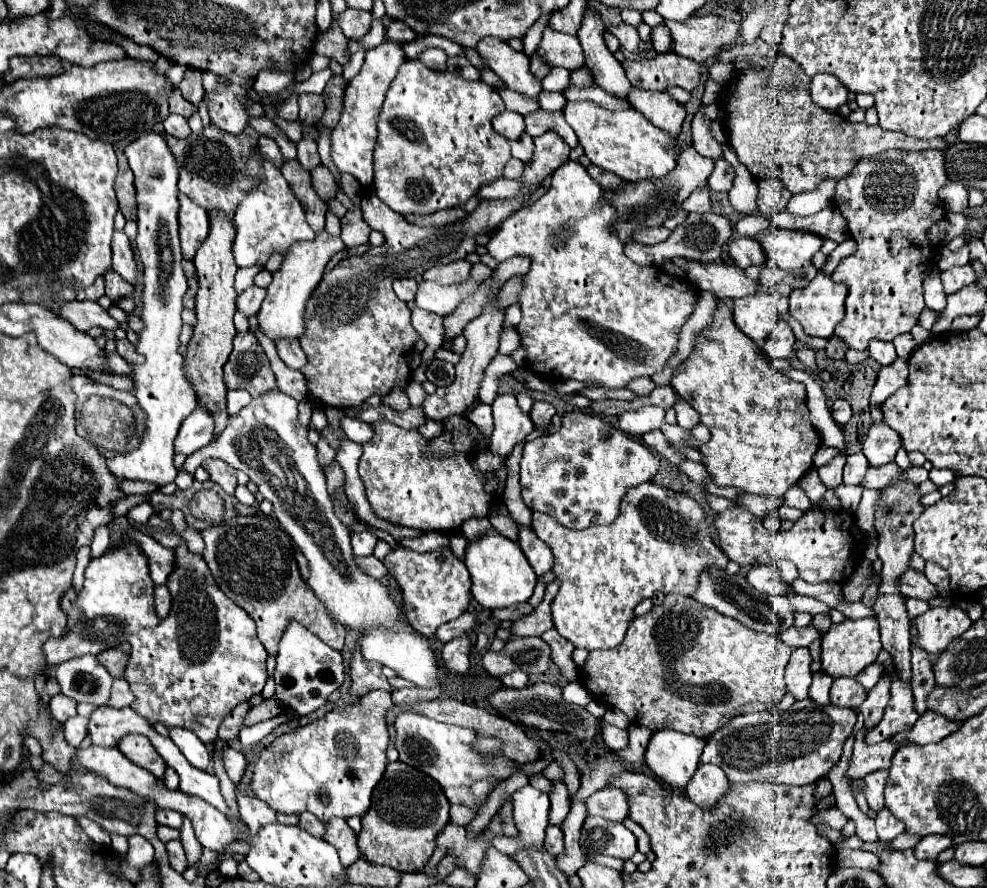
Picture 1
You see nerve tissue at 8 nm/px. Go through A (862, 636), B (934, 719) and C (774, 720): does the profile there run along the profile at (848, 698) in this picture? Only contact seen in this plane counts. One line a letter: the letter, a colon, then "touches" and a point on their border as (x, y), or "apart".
A: touches (844, 675)
B: apart
C: touches (841, 706)

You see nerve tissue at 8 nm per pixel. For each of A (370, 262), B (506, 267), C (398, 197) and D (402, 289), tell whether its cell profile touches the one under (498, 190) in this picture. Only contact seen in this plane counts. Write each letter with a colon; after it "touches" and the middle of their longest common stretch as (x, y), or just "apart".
A: touches (505, 197)
B: apart
C: touches (488, 182)
D: apart

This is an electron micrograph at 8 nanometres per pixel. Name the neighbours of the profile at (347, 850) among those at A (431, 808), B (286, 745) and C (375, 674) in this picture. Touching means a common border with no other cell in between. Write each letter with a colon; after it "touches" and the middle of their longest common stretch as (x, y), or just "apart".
A: touches (358, 847)
B: touches (337, 817)
C: apart

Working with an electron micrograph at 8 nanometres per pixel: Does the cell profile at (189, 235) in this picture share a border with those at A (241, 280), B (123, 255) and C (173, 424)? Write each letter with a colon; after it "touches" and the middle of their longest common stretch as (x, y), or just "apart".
A: apart
B: apart
C: touches (177, 226)

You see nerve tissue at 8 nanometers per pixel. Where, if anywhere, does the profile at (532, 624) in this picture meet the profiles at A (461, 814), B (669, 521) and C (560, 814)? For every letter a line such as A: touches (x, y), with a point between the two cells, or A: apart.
A: apart
B: touches (552, 601)
C: apart

